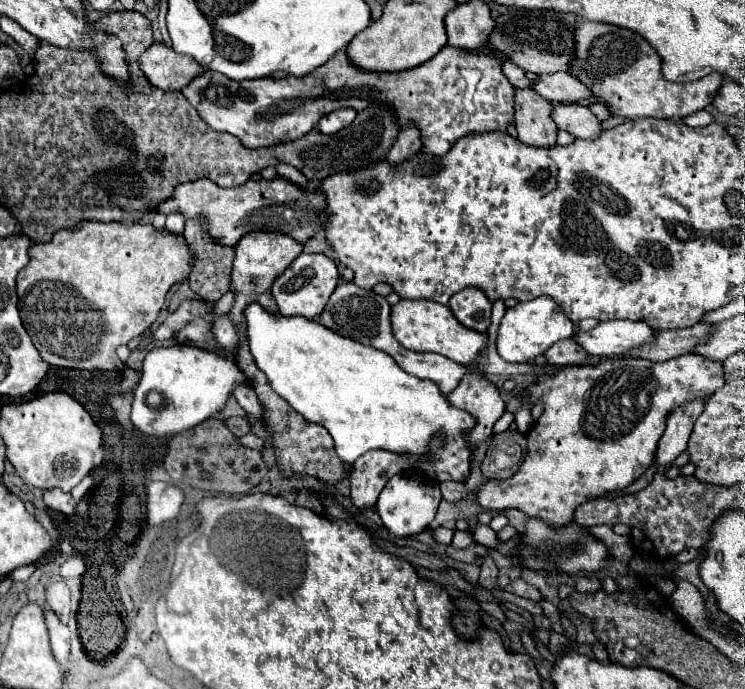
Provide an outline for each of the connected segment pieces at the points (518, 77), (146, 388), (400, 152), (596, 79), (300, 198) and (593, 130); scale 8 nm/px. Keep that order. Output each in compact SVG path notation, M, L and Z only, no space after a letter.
M500 53L502 57L503 66L502 71L514 87L521 89L532 89L532 84L529 79L527 79L525 72L520 69L517 65L514 65L503 53Z
M156 347L142 363L142 379L134 391L132 421L138 431L154 437L172 437L184 433L210 415L218 413L234 387L244 383L244 373L236 367L232 357L220 357L216 353L188 347Z
M410 123L406 129L400 129L398 137L396 137L396 143L392 145L392 149L388 151L388 161L390 163L402 163L408 155L420 151L422 143L420 143L420 129Z
M584 19L576 23L576 51L572 67L568 67L568 73L582 81L598 101L610 105L612 113L618 117L682 119L690 113L708 107L722 85L720 73L710 73L692 83L666 81L660 73L660 63L660 55L654 51L654 47L630 29Z
M282 177L274 181L254 181L248 179L240 187L224 189L210 179L198 179L184 185L178 185L174 195L160 203L156 211L170 215L170 213L182 213L186 219L202 217L206 221L206 229L214 243L234 247L242 235L250 231L278 231L288 233L298 243L306 243L312 239L312 235L324 227L326 221L326 201L320 191L300 189Z
M556 103L552 109L552 119L558 129L566 129L578 139L596 139L596 135L602 133L600 121L592 115L588 107L578 103L572 105Z

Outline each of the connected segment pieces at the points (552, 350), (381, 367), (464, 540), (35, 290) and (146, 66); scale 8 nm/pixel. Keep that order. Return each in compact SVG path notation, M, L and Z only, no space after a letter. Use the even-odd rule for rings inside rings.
M562 339L560 343L554 343L552 347L548 347L544 357L550 365L566 365L566 363L586 361L588 353L574 339Z
M258 303L248 305L244 315L248 321L250 351L256 359L256 365L266 373L272 389L280 397L284 397L290 403L290 407L296 413L300 413L306 421L326 427L336 443L336 453L346 463L354 463L360 455L364 455L370 449L384 449L416 457L418 463L414 465L414 469L428 475L428 479L460 483L468 479L474 457L472 447L464 439L464 433L472 431L476 419L470 417L466 411L452 407L450 401L444 399L444 395L440 395L440 387L436 387L436 383L408 375L406 371L396 367L394 359L388 353L340 337L324 325L320 325L318 321L308 321L304 317L276 317L266 313ZM436 435L442 435L444 443L440 449L430 449L432 439Z
M456 531L456 535L452 537L452 543L450 545L456 547L456 549L466 549L466 547L470 547L474 543L472 543L472 537L470 537L468 531Z
M82 221L72 229L56 231L48 243L34 243L28 255L28 265L16 277L22 323L44 361L54 367L86 371L112 371L124 367L116 355L116 347L140 337L154 323L166 301L168 289L176 281L188 277L192 261L184 237L156 231L152 225L144 223L122 225L98 221Z
M152 43L138 59L140 71L146 79L164 91L180 91L200 71L204 71L192 57L180 55L164 43Z

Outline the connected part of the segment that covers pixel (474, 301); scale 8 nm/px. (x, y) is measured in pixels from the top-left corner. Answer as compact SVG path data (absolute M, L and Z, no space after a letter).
M462 289L458 291L450 303L448 303L450 311L454 313L454 317L468 329L484 333L490 325L490 313L492 313L492 303L488 301L488 297L474 289Z

